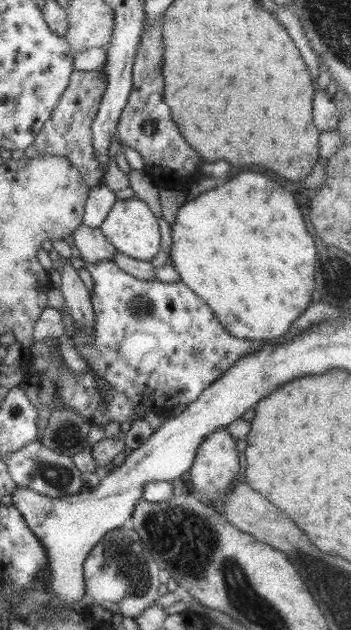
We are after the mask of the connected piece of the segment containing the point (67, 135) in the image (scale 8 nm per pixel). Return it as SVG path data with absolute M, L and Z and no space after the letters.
M74 70L59 105L53 110L39 135L35 136L32 146L24 150L24 157L29 159L41 155L67 157L90 188L101 184L104 173L101 164L95 160L96 150L91 138L91 124L99 111L106 83L106 80L93 70L91 72Z

